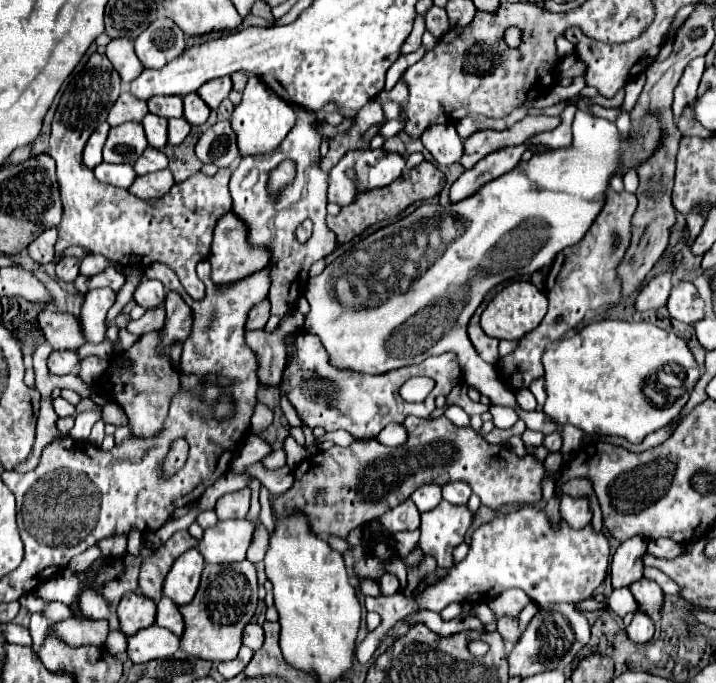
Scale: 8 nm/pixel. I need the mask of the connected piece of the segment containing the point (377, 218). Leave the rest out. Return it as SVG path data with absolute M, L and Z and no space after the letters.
M424 160L422 164L418 164L416 168L412 170L404 170L402 176L398 180L394 180L392 184L384 186L384 188L374 188L374 190L364 190L364 192L358 192L354 202L344 206L340 210L338 216L326 216L326 224L328 228L336 234L338 242L340 244L346 244L350 242L354 236L362 234L368 226L376 224L376 222L382 222L382 220L390 220L394 216L398 216L402 210L406 210L410 204L418 202L418 200L428 200L428 198L434 198L440 194L444 186L444 174L440 174L440 170Z

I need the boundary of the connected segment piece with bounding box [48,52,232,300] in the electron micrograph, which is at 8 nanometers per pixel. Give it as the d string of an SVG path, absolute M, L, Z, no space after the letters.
M96 52L90 56L82 72L70 80L56 108L48 154L56 160L64 216L58 226L54 260L58 262L66 248L80 246L90 254L102 254L122 266L130 264L148 268L154 262L162 262L178 274L181 284L194 300L201 300L205 295L205 285L197 277L196 265L210 254L212 234L220 214L230 212L230 168L220 168L216 176L196 172L188 180L174 184L170 192L158 200L140 200L128 190L102 184L94 178L94 172L84 166L82 150L88 136L106 120L106 114L110 112L110 106L114 106L118 94L118 72L106 56Z

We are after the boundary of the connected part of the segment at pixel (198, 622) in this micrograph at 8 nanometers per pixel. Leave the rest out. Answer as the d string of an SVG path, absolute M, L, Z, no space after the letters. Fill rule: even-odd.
M250 560L232 564L206 564L200 588L190 604L180 606L186 628L180 638L180 648L196 658L210 662L226 662L238 656L242 646L242 630L256 612L258 582L256 568Z

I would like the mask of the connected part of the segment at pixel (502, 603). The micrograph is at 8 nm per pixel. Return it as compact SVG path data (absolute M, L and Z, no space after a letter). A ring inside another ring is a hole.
M510 588L506 592L502 592L498 598L494 598L494 602L490 600L490 608L496 612L496 616L518 616L520 610L524 606L528 606L532 600L526 598L526 594L518 588Z

